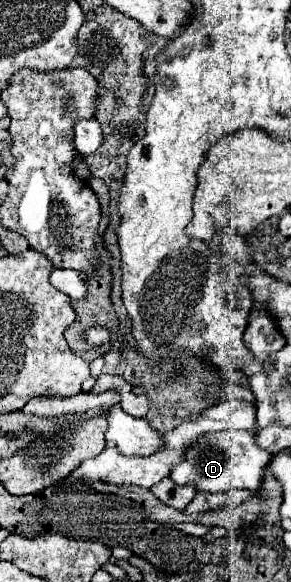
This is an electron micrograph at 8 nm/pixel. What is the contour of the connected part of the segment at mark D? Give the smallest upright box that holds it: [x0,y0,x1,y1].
[170,431,268,491]

